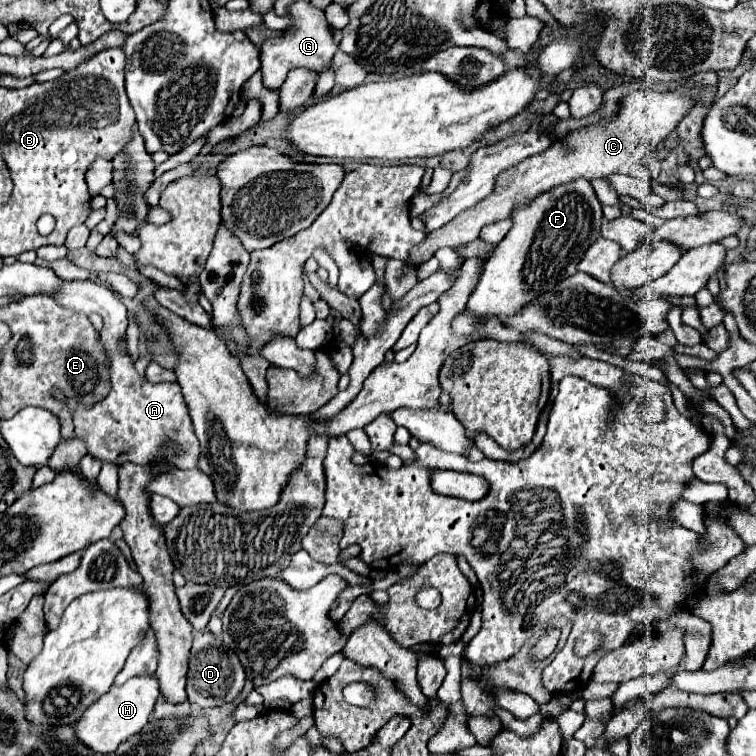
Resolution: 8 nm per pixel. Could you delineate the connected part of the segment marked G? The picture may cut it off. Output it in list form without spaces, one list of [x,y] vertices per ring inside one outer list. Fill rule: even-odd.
[[[294,2],[290,6],[290,16],[294,18],[294,28],[286,30],[280,38],[268,38],[260,48],[260,70],[264,74],[264,86],[270,90],[278,90],[292,68],[306,68],[320,76],[322,70],[332,64],[332,58],[338,50],[338,44],[322,10],[316,10],[314,6],[310,6],[310,2]]]

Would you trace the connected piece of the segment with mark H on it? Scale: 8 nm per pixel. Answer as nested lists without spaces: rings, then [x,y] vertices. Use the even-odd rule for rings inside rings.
[[[134,676],[124,686],[112,686],[110,692],[106,692],[106,696],[100,696],[98,704],[92,704],[82,714],[82,720],[78,720],[76,724],[78,740],[82,740],[94,752],[102,754],[114,752],[124,740],[138,734],[146,726],[158,696],[160,696],[158,680],[154,676]]]

